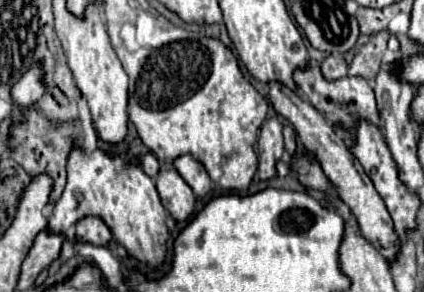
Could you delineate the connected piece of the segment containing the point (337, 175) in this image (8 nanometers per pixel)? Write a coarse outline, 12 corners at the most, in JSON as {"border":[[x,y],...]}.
{"border":[[280,82],[274,110],[292,122],[362,236],[392,264],[394,222],[362,164],[312,104]]}

